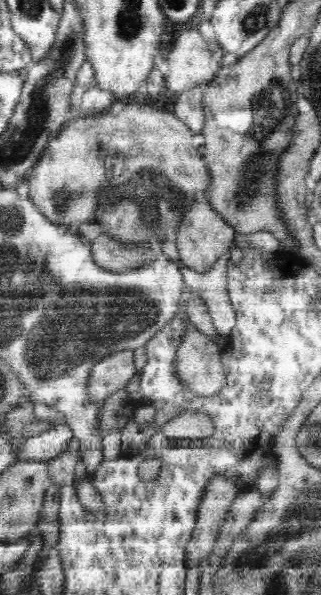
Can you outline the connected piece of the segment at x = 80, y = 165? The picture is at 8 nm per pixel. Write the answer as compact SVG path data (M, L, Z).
M127 105L121 109L121 115L111 115L111 113L101 112L101 115L90 114L85 119L72 118L66 123L65 127L53 137L45 152L39 157L35 167L29 171L26 176L29 184L29 197L35 202L41 213L50 218L57 225L71 227L73 233L78 232L78 227L83 223L98 223L101 226L102 233L113 234L125 242L141 242L142 240L153 243L161 243L165 238L171 238L176 241L176 247L180 254L180 261L187 267L194 269L197 273L207 273L215 262L227 250L230 250L237 231L225 223L221 216L203 199L203 192L208 184L208 171L205 171L205 161L199 154L201 148L193 145L194 133L185 125L175 114L161 111L155 105Z

